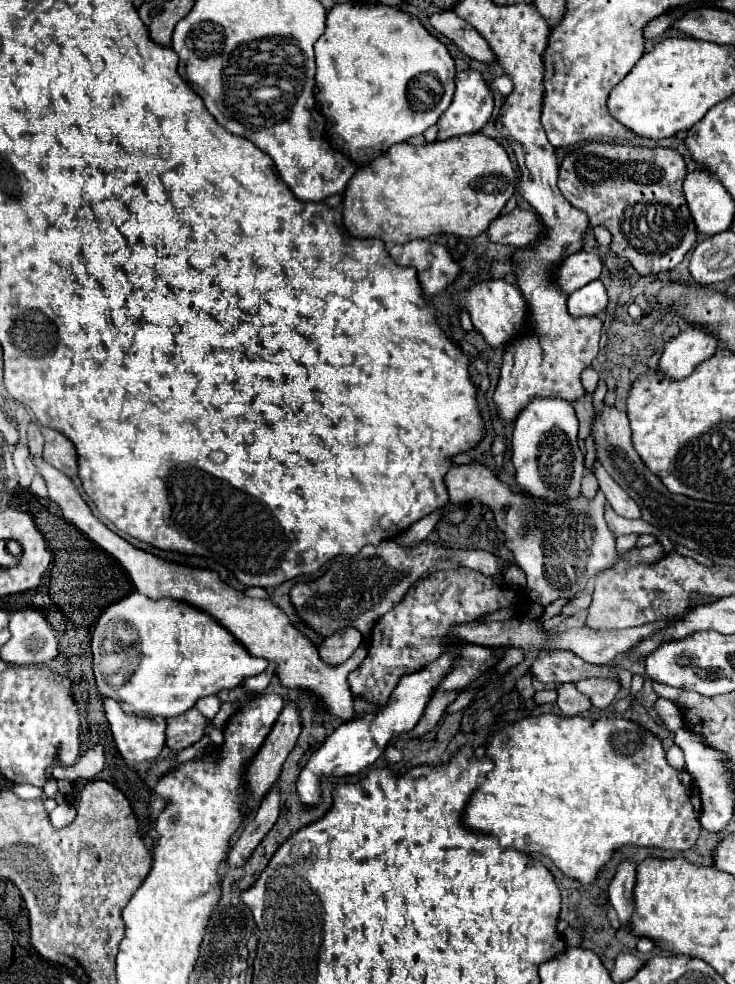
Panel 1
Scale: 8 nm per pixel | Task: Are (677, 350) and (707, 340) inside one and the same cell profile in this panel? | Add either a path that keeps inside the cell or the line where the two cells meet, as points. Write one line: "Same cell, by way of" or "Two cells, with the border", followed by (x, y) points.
Same cell, by way of (685, 343)

